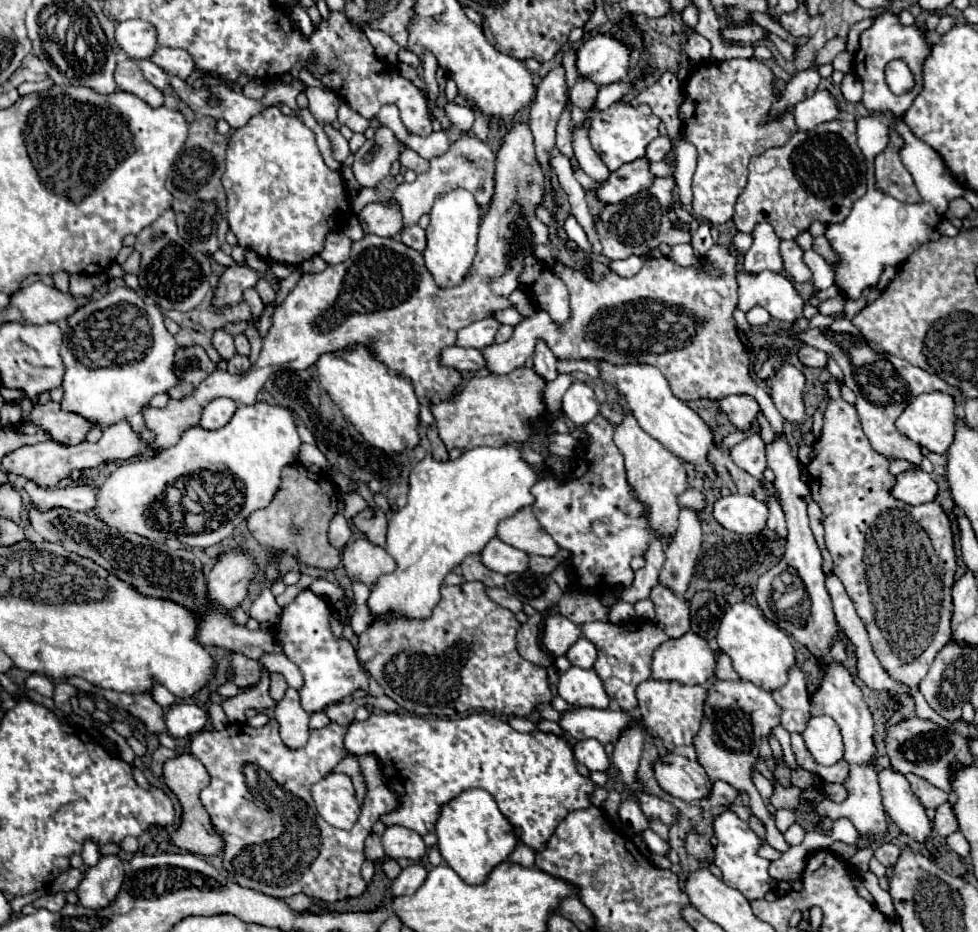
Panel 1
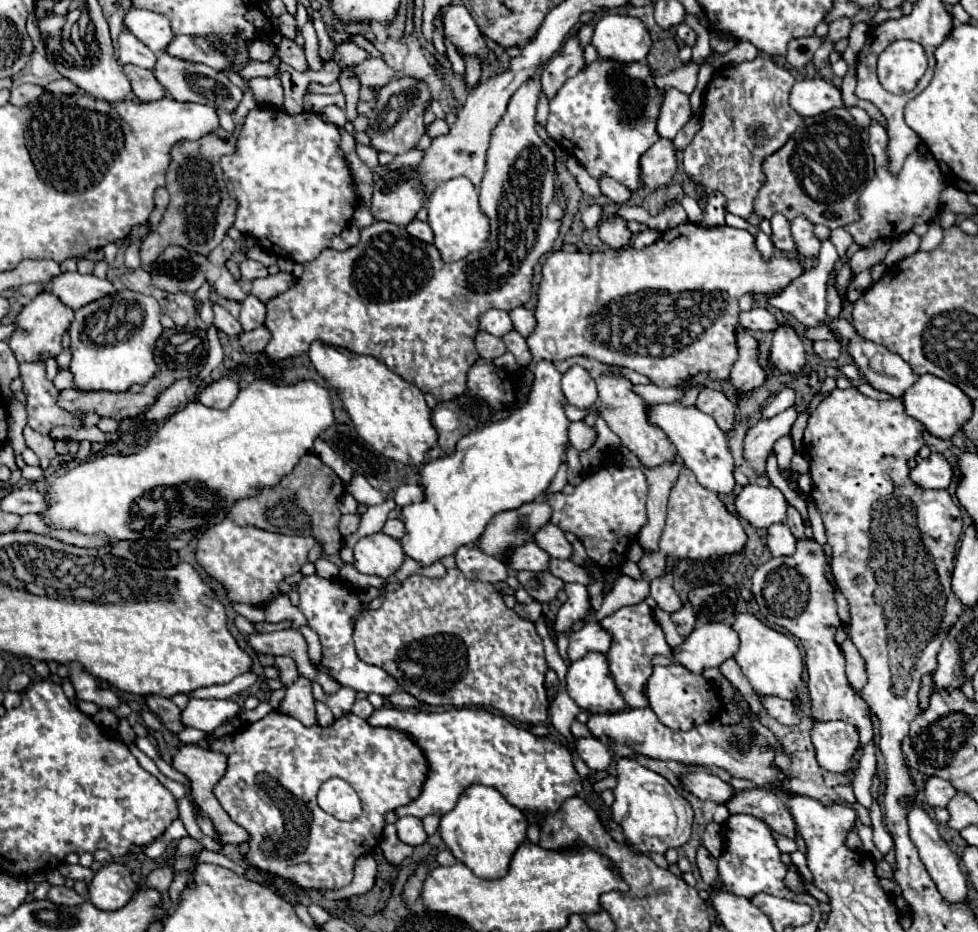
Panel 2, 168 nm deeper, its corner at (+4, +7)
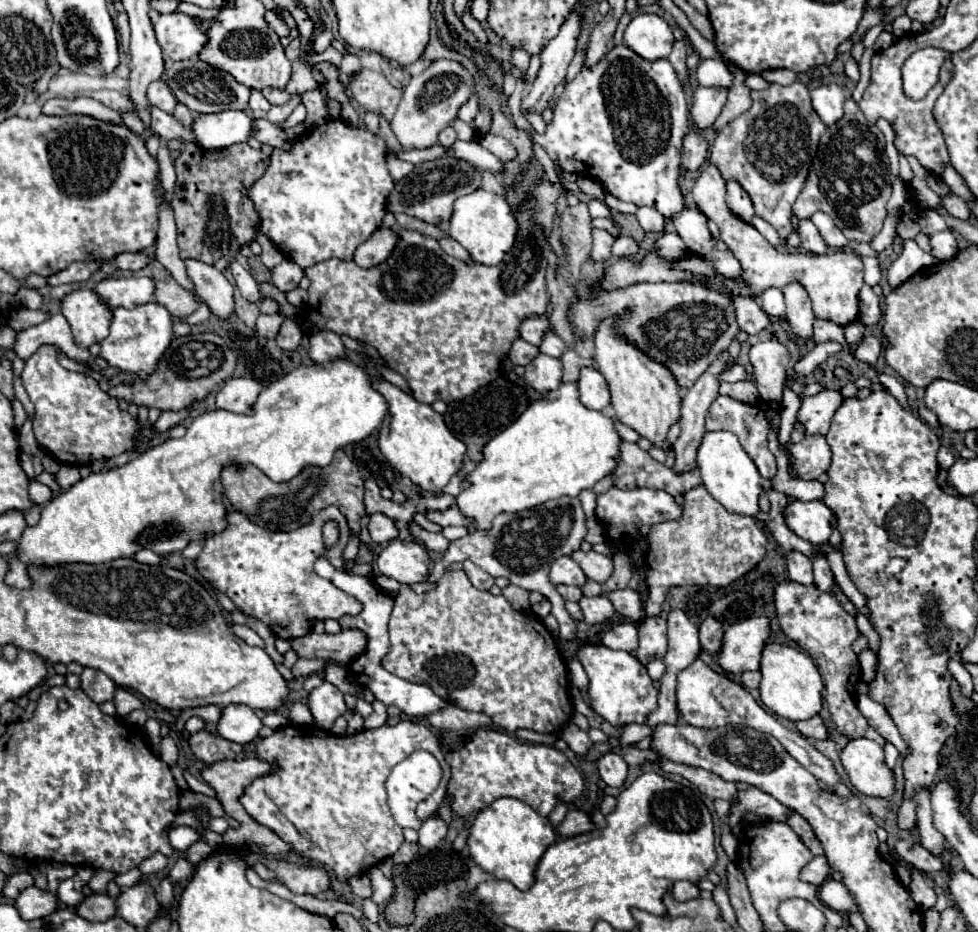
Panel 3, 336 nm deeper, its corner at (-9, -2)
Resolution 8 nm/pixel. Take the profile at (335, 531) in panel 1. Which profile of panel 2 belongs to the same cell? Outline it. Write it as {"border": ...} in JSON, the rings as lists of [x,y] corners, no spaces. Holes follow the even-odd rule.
{"border":[[[354,513],[354,515],[342,515],[342,519],[340,519],[340,533],[344,537],[348,537],[348,535],[356,533],[358,525],[360,525],[360,515],[358,513]]]}

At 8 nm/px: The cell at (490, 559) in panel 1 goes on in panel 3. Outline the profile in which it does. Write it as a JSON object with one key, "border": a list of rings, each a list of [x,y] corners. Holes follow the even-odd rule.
{"border":[[[569,556],[557,558],[551,564],[549,570],[549,580],[551,584],[559,586],[559,584],[575,584],[575,586],[583,586],[587,582],[587,576],[583,574],[583,570],[579,568],[577,562],[573,562]]]}

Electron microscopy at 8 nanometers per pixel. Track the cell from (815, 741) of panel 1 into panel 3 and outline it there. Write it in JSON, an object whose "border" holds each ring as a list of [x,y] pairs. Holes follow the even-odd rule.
{"border":[[[869,738],[849,740],[839,758],[851,784],[861,794],[879,798],[893,796],[893,772],[887,768],[883,748],[877,742]]]}

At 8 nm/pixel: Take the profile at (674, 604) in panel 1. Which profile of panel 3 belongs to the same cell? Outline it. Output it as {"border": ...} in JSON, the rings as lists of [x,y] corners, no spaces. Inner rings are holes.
{"border":[[[705,618],[699,626],[699,642],[703,650],[709,652],[719,652],[721,650],[721,638],[723,638],[723,628],[715,618]]]}

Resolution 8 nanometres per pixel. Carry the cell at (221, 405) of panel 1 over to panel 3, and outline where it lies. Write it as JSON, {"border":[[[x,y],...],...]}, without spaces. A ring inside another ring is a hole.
{"border":[[[229,378],[217,392],[217,408],[237,414],[251,412],[251,404],[257,400],[259,392],[261,384],[251,378]]]}

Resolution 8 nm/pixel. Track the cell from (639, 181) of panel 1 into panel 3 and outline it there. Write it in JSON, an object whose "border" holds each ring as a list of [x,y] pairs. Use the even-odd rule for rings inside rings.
{"border":[[[689,130],[681,148],[681,172],[699,170],[699,166],[707,160],[707,154],[709,150],[707,150],[705,140],[697,132]]]}

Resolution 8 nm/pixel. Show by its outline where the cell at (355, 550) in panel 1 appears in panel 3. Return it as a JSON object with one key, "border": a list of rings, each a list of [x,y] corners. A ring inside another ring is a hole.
{"border":[[[391,540],[375,560],[381,576],[393,578],[399,584],[417,584],[429,574],[427,550],[417,542]]]}

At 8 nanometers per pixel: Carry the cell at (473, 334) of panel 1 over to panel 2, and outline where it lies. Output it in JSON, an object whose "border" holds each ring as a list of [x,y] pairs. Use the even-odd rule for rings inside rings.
{"border":[[[492,309],[480,317],[480,327],[482,327],[482,331],[488,331],[496,337],[502,337],[514,329],[514,323],[512,323],[508,311]]]}

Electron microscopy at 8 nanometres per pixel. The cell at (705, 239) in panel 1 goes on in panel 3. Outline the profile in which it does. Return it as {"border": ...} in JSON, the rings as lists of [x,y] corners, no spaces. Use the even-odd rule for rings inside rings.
{"border":[[[737,182],[727,184],[725,200],[727,200],[727,206],[733,212],[733,216],[737,216],[739,220],[749,222],[753,218],[753,202],[749,200],[747,192]]]}

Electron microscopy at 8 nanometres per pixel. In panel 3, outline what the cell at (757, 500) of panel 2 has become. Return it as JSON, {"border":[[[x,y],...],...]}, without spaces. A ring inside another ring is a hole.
{"border":[[[791,502],[785,506],[785,524],[791,532],[797,532],[811,544],[823,544],[829,540],[835,526],[833,512],[823,502]]]}

